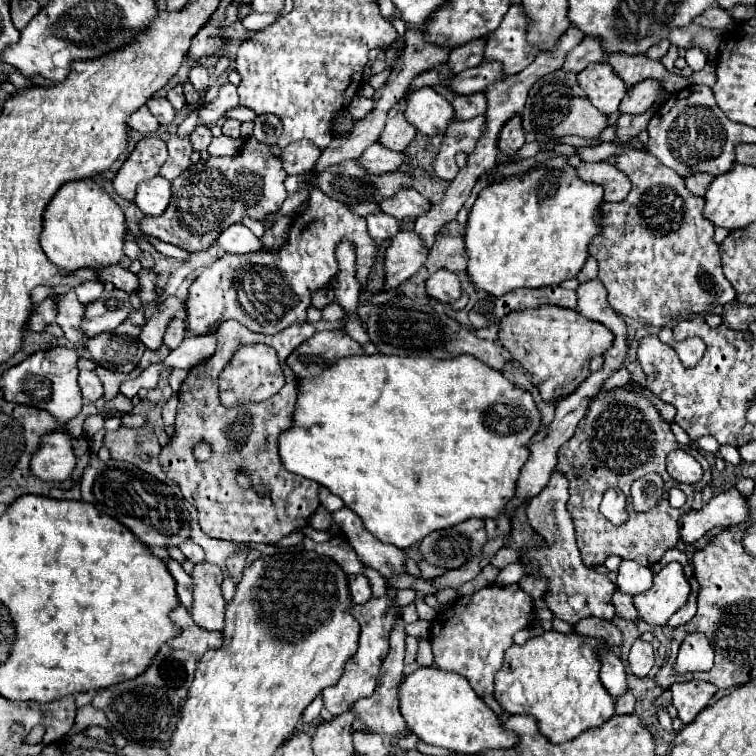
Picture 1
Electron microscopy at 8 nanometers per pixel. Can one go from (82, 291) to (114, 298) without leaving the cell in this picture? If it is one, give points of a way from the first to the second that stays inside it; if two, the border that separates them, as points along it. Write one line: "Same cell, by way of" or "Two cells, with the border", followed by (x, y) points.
Two cells, with the border (84, 306), (86, 306), (88, 302), (93, 302), (97, 299), (100, 299), (101, 295), (103, 295), (103, 293), (105, 292), (105, 285)

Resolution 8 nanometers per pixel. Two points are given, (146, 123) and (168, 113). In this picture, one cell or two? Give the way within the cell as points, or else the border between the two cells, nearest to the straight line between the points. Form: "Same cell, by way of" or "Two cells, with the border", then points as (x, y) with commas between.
Two cells, with the border (146, 105), (151, 110), (151, 113), (157, 118), (157, 121), (160, 123), (160, 126), (162, 128)

